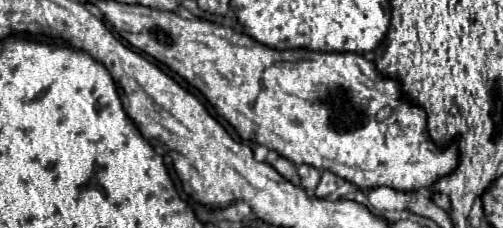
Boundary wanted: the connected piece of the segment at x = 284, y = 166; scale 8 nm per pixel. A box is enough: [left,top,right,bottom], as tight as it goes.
[268,154,300,184]

